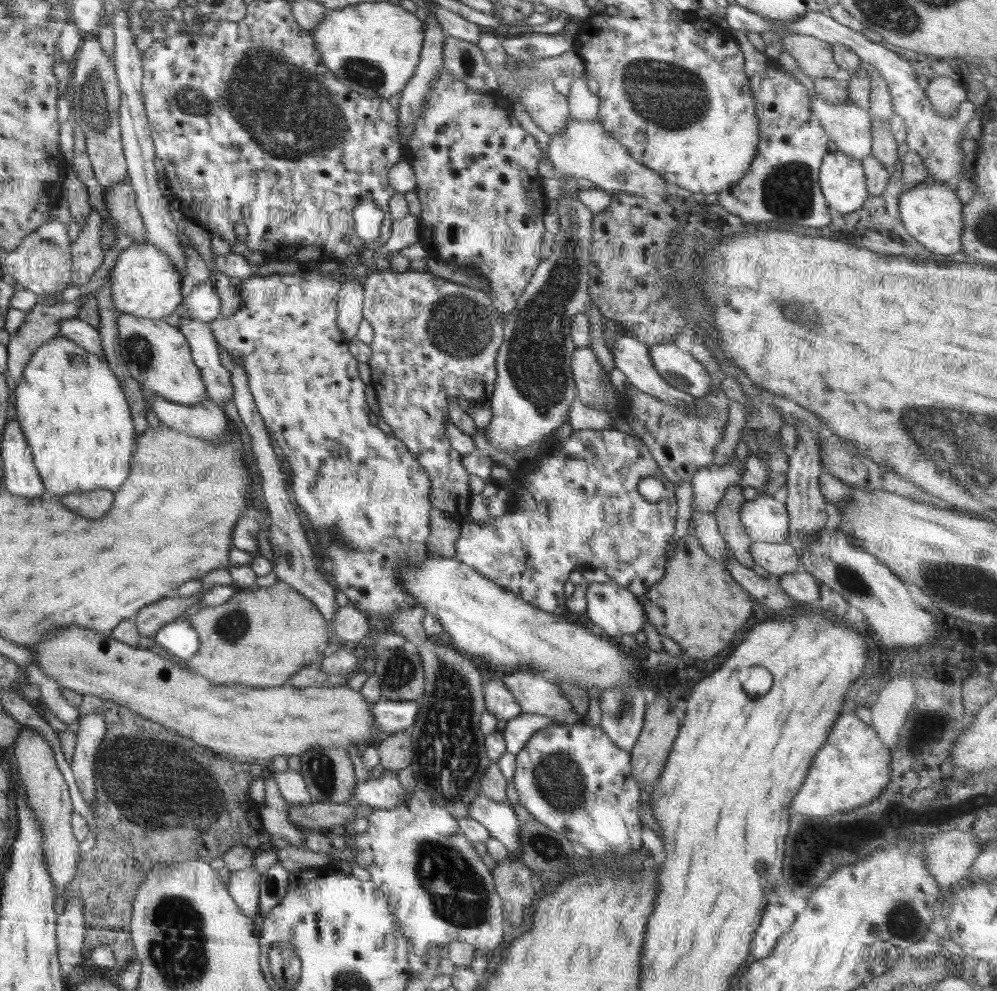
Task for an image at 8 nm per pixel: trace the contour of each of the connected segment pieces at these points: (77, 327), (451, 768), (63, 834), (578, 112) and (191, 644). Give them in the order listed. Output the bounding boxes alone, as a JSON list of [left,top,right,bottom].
[[59,316,104,358],[385,605,491,819],[14,729,79,892],[566,79,599,122],[154,617,200,660]]

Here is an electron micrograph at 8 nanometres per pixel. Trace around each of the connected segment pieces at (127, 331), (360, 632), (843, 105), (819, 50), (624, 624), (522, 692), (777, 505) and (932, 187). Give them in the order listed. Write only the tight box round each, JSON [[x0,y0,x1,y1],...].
[[117,313,207,405],[329,604,369,646],[811,96,871,160],[780,33,840,79],[584,580,646,637],[501,670,584,725],[739,497,789,543],[899,182,963,254]]

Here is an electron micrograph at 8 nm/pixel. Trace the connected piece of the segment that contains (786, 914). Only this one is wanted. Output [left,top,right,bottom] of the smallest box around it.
[749,906,796,961]

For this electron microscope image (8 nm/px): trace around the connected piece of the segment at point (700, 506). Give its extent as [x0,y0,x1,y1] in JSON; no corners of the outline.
[692,460,743,511]

